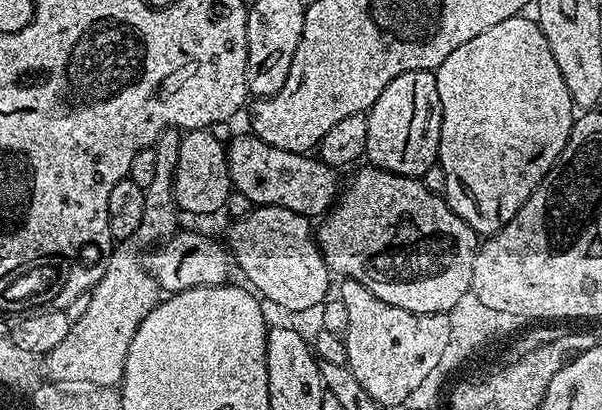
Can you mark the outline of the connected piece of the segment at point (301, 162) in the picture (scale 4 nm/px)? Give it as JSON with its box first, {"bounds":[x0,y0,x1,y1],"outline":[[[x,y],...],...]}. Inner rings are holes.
{"bounds":[227,134,338,218],"outline":[[[252,134],[228,141],[227,151],[233,188],[239,194],[247,194],[255,206],[283,206],[287,210],[295,210],[295,214],[300,216],[321,218],[334,207],[338,199],[338,173],[319,158],[310,158],[303,152],[279,150]]]}

